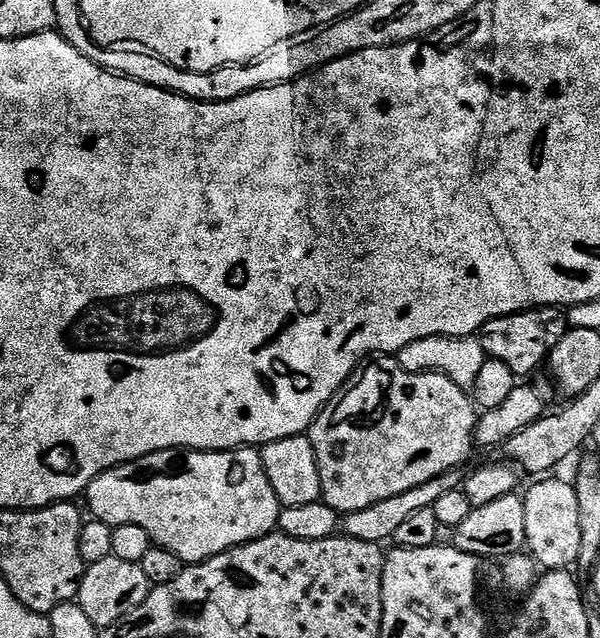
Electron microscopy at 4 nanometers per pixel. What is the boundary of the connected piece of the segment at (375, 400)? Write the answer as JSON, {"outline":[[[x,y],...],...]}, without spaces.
{"outline":[[[370,356],[356,366],[352,376],[344,382],[341,390],[317,414],[317,419],[307,431],[307,436],[315,448],[315,460],[319,464],[319,480],[321,481],[321,497],[338,515],[359,512],[359,508],[371,508],[371,504],[379,504],[379,500],[388,500],[390,496],[399,496],[399,492],[408,492],[410,488],[419,488],[419,484],[427,484],[427,480],[435,480],[448,470],[464,467],[469,453],[475,450],[475,435],[479,411],[470,395],[459,384],[447,380],[445,374],[408,374],[393,356]]]}

